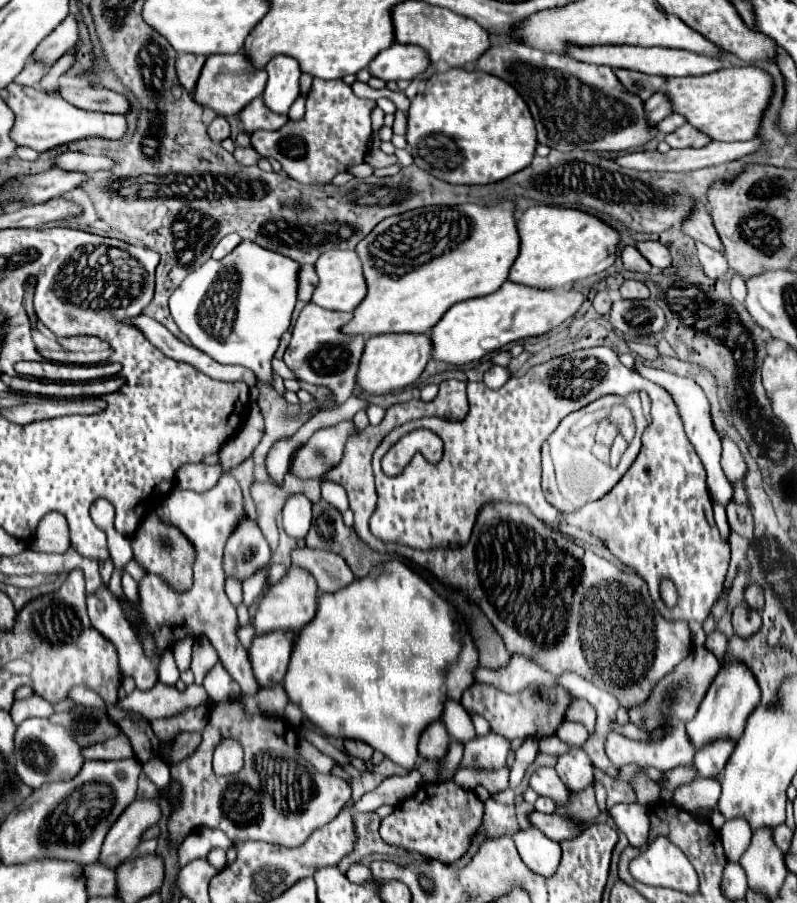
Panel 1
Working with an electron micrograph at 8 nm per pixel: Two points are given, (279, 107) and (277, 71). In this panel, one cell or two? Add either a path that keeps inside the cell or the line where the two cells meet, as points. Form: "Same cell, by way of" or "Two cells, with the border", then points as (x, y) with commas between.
Same cell, by way of (276, 89)

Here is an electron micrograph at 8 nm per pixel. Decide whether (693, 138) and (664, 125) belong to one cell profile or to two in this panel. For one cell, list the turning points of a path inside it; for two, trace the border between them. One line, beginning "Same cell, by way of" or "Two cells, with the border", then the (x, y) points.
Two cells, with the border (662, 136), (666, 136), (667, 134), (673, 133), (674, 131), (676, 131), (676, 129), (679, 129), (680, 127), (682, 127), (682, 125), (686, 124)

